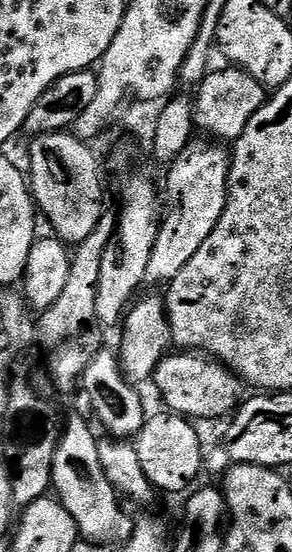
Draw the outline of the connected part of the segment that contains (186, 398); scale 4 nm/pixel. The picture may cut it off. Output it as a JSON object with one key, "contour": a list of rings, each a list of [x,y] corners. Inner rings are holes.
{"contour":[[[182,350],[177,354],[181,355],[170,353],[164,356],[153,372],[152,382],[157,383],[157,391],[161,394],[162,401],[169,406],[166,408],[172,414],[183,415],[190,421],[217,419],[225,414],[228,416],[242,398],[241,380],[224,363],[218,363],[216,359],[204,353]]]}

